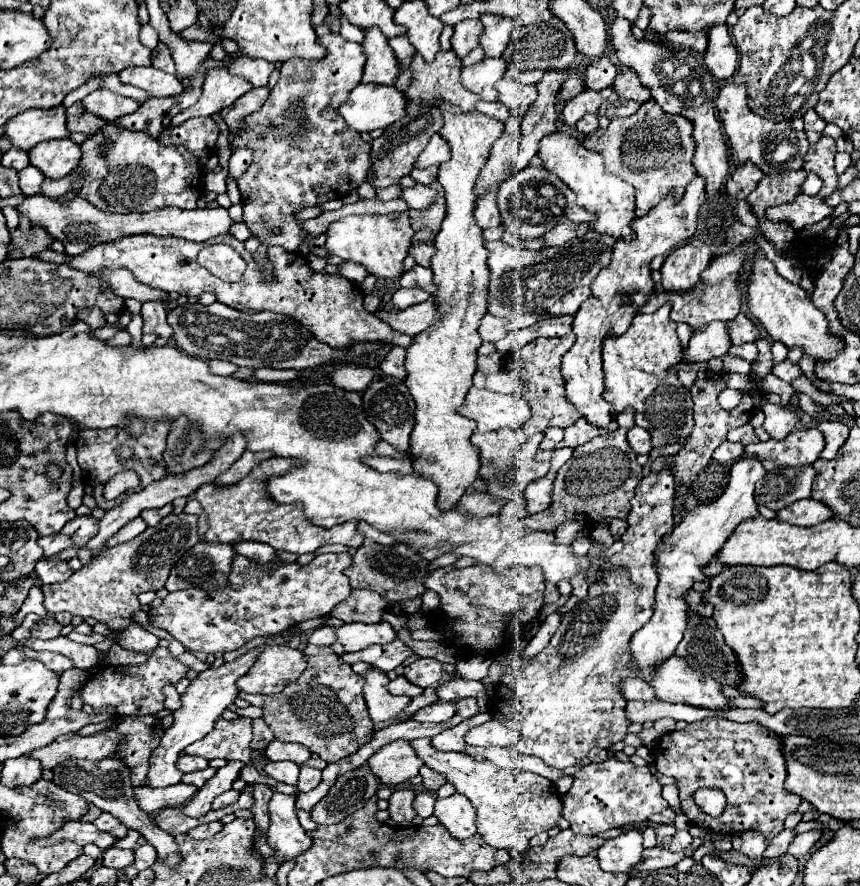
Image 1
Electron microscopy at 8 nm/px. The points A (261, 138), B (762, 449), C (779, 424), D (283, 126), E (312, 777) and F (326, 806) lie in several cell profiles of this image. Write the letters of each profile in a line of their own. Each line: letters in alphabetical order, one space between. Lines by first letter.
A D
B
C
E
F

